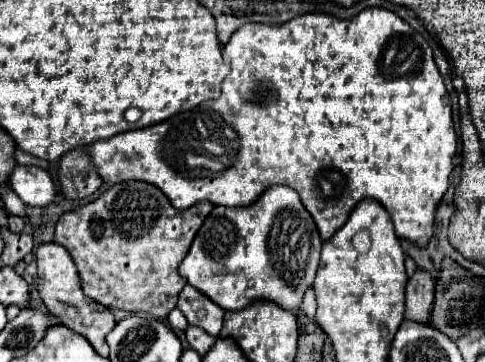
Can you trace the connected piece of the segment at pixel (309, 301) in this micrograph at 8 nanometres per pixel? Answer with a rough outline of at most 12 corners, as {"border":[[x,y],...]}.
{"border":[[307,289],[301,311],[315,317],[317,301],[313,289]]}

